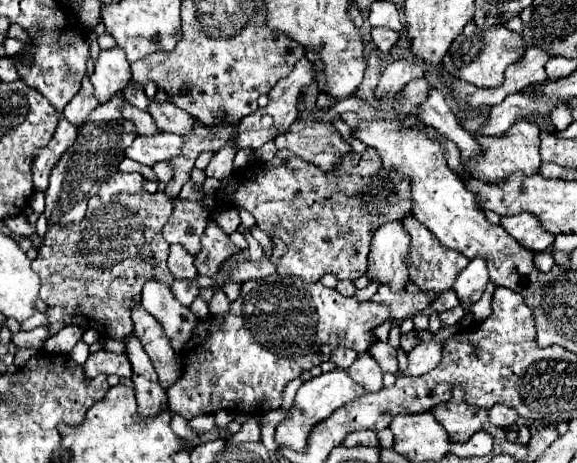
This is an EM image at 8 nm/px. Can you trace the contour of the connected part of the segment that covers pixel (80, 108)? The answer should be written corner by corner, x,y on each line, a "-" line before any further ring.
85,75
79,93
67,103
63,115
65,115
65,119
67,119
71,125
79,127
81,123
85,123
87,115
89,115
97,105
99,105
99,101
97,101
95,95
93,95
93,85
91,85
89,77

